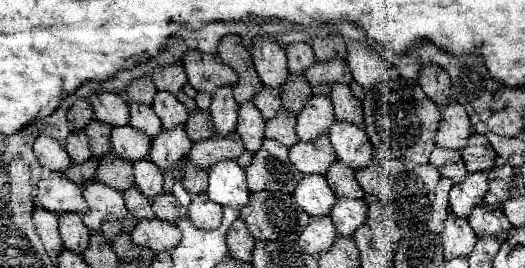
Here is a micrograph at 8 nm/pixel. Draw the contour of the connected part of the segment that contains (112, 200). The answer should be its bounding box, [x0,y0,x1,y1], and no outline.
[81,181,127,231]

